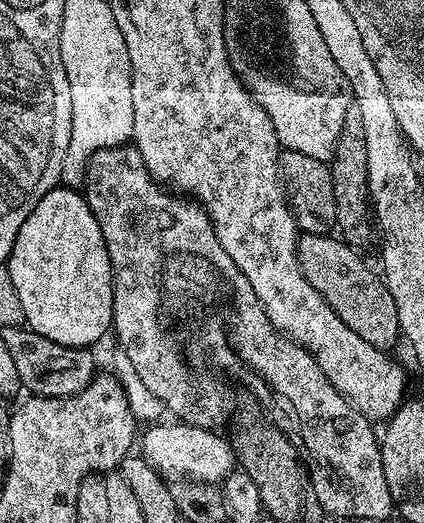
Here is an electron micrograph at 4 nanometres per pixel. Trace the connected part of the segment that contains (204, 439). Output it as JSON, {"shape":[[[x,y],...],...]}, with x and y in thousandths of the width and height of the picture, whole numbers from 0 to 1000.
{"shape":[[[396,805],[406,809],[370,807],[351,815],[349,826],[337,826],[328,841],[325,855],[340,878],[396,920],[450,920],[453,924],[495,924],[502,927],[526,925],[528,918],[550,904],[559,891],[557,864],[550,862],[545,845],[535,837],[526,839],[509,824],[486,824],[474,816],[450,816],[443,809],[422,805]]]}

